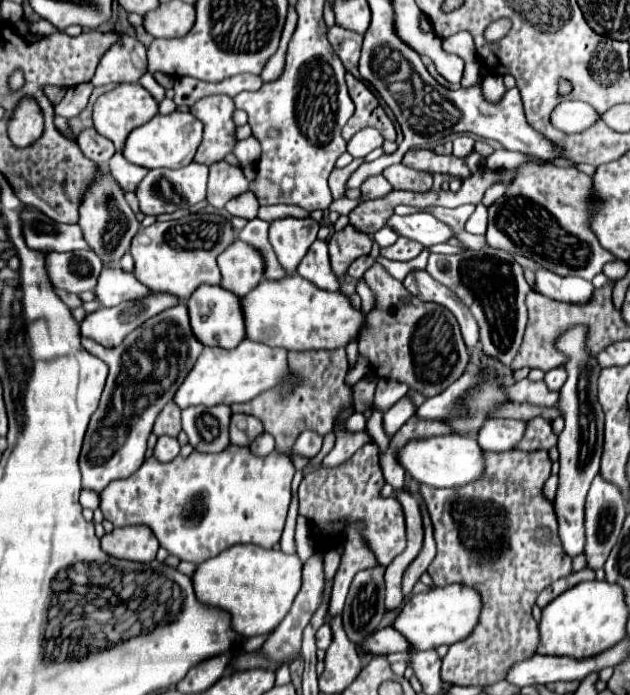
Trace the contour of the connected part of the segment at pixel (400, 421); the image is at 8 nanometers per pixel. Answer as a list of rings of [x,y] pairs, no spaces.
[[[406,395],[404,399],[400,399],[394,407],[390,407],[386,413],[384,413],[384,429],[388,435],[394,435],[414,413],[416,413],[416,405],[412,403],[410,395]]]

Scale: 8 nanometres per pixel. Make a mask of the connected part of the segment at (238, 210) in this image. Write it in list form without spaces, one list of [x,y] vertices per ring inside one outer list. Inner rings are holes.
[[[246,191],[242,195],[238,195],[236,199],[230,199],[226,203],[226,211],[234,217],[244,217],[244,219],[254,219],[258,215],[258,199],[254,197],[254,193]]]

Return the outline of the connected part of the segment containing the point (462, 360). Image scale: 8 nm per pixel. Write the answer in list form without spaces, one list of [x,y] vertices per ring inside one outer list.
[[[380,263],[370,267],[364,273],[364,279],[376,295],[376,307],[368,313],[368,327],[362,329],[362,337],[358,339],[360,355],[370,359],[372,371],[382,379],[406,383],[424,397],[442,393],[464,373],[470,359],[452,313],[440,305],[424,303],[412,293],[406,293],[406,287]]]

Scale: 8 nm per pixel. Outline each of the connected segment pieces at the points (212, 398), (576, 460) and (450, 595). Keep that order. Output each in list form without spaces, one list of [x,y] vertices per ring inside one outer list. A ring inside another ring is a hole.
[[[244,339],[234,349],[218,349],[206,347],[198,357],[194,369],[188,373],[186,381],[180,385],[178,393],[174,395],[174,403],[180,409],[188,409],[190,405],[232,405],[232,403],[246,403],[256,395],[272,389],[282,373],[288,367],[288,351],[278,347],[268,347],[264,343],[256,343]]]
[[[578,325],[570,331],[566,331],[558,341],[556,347],[570,357],[570,361],[564,365],[568,371],[568,381],[564,383],[560,391],[558,407],[564,413],[566,427],[558,435],[558,451],[560,451],[560,473],[558,473],[558,491],[554,499],[554,513],[558,517],[558,535],[562,541],[562,549],[576,557],[584,551],[584,499],[590,489],[592,479],[598,475],[600,469],[600,455],[602,455],[602,433],[604,433],[604,413],[598,403],[598,375],[600,367],[594,357],[588,359],[586,353],[586,327]]]
[[[446,585],[446,587],[434,587],[426,593],[416,593],[410,597],[410,601],[404,603],[398,617],[392,621],[390,627],[394,627],[398,633],[402,633],[410,645],[410,653],[436,649],[438,645],[452,645],[456,641],[466,639],[474,625],[478,623],[482,609],[482,601],[476,589],[470,589],[466,585]]]

